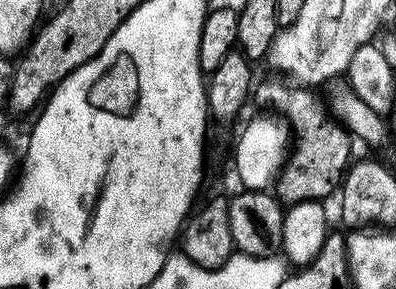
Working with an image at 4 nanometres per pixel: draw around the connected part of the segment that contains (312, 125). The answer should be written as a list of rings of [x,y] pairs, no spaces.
[[[276,79],[264,80],[261,84],[259,81],[254,88],[254,100],[256,96],[257,102],[264,107],[261,109],[283,117],[294,137],[284,167],[274,181],[274,195],[284,206],[327,201],[327,196],[341,187],[350,167],[353,137],[344,124],[333,117],[325,101],[315,96],[316,92],[311,87],[295,82],[283,84],[283,79]]]

